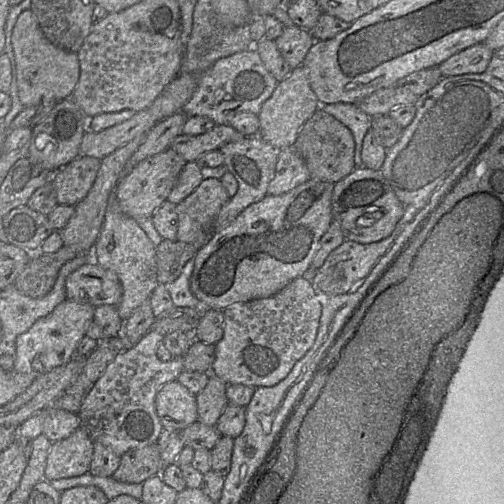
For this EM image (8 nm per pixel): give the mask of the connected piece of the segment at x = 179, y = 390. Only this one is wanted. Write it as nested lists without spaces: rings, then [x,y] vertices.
[[[177,380],[163,385],[156,396],[156,410],[166,430],[182,431],[198,421],[196,395]]]

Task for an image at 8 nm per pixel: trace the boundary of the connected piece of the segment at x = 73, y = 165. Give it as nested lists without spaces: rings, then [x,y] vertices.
[[[80,154],[66,166],[53,172],[50,179],[59,205],[75,206],[91,189],[101,160]]]

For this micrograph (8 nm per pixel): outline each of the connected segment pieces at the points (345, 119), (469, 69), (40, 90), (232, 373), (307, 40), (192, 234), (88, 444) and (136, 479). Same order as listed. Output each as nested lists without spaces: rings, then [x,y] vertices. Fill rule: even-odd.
[[[346,102],[334,104],[324,109],[330,117],[348,127],[354,134],[357,146],[357,171],[365,169],[364,148],[366,136],[372,130],[372,122],[361,112],[361,104]]]
[[[479,43],[453,55],[437,68],[443,80],[458,75],[481,74],[488,67],[493,53],[484,43]]]
[[[30,9],[24,10],[18,16],[11,42],[16,64],[18,96],[24,107],[71,98],[80,75],[78,54],[53,45],[43,34]]]
[[[295,280],[274,296],[224,309],[224,335],[215,345],[215,360],[210,374],[222,379],[227,385],[239,385],[256,391],[282,382],[307,354],[318,334],[321,310],[311,283]]]
[[[292,25],[284,27],[275,43],[285,62],[294,70],[303,64],[315,40],[308,30]]]
[[[203,179],[202,183],[177,206],[179,226],[177,240],[203,247],[214,233],[214,222],[230,199],[220,179]]]
[[[79,427],[68,438],[52,443],[44,479],[53,481],[89,472],[93,452],[94,441],[83,428]]]
[[[155,443],[123,454],[112,477],[125,483],[144,483],[148,478],[161,474],[164,467],[158,444]]]

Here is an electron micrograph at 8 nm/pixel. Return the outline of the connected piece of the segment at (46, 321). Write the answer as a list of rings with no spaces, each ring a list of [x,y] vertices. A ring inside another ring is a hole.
[[[71,300],[61,302],[50,314],[38,319],[32,327],[20,334],[15,342],[14,371],[42,375],[64,365],[76,356],[77,346],[93,321],[95,307]]]

